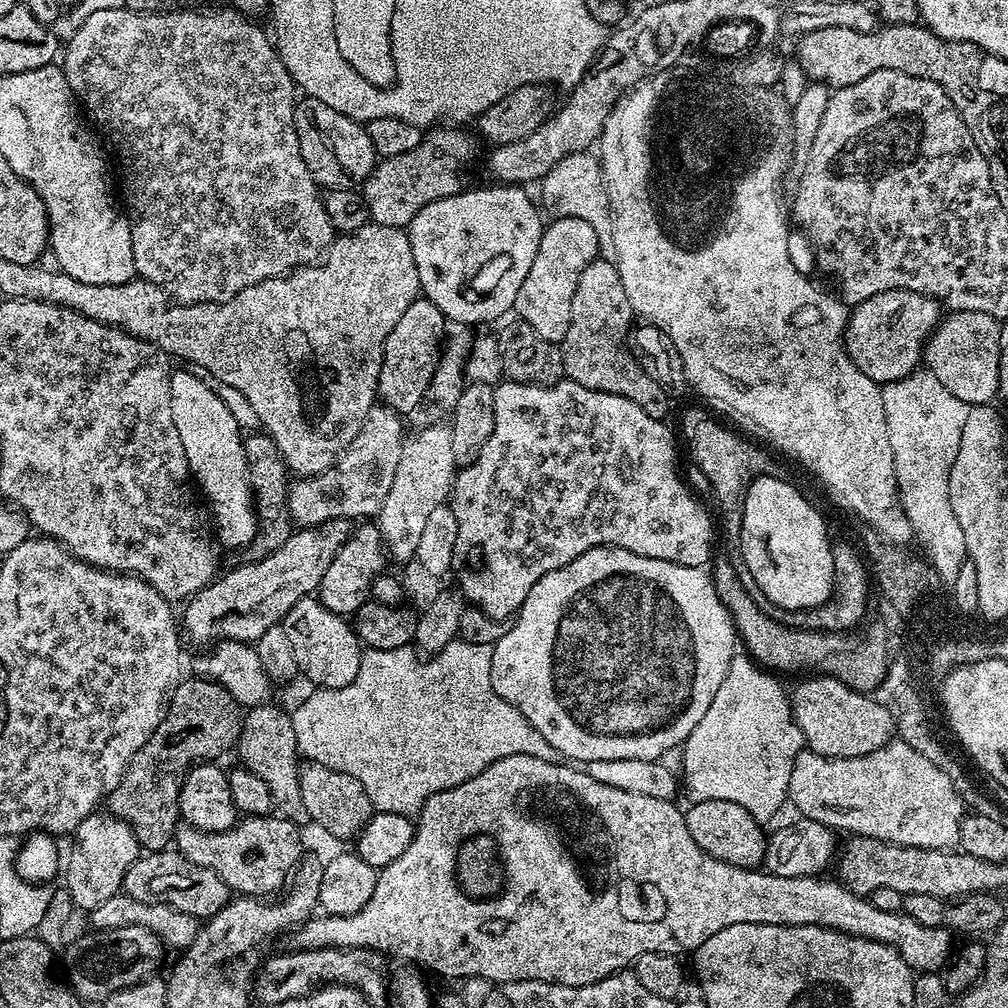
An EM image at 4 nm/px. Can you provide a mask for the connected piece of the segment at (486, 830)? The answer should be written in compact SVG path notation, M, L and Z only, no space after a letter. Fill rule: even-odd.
M507 756L486 766L486 770L482 770L474 778L448 788L445 792L434 794L418 813L420 824L418 820L410 846L406 846L406 850L397 860L379 869L370 900L357 913L349 916L313 915L291 933L293 944L291 947L296 950L371 948L389 957L401 956L404 959L401 961L411 962L416 966L425 964L430 971L437 972L440 976L460 976L459 978L477 976L498 982L545 980L551 984L565 984L577 988L625 971L629 966L635 965L636 959L642 954L664 952L667 956L679 957L680 952L695 953L706 938L718 934L718 930L724 930L726 926L789 924L829 928L835 932L845 932L858 938L882 942L898 950L898 954L902 954L902 958L916 974L936 974L949 963L954 952L954 943L952 944L953 933L947 927L922 926L922 922L914 922L914 918L910 918L902 910L899 912L878 910L878 906L874 906L871 898L859 896L836 878L824 880L823 875L786 878L776 877L765 870L735 868L733 864L727 864L724 860L714 858L700 849L698 842L690 838L690 830L684 821L685 813L679 812L672 800L646 798L646 794L633 794L630 790L614 790L614 786L594 782L594 778L590 778L587 771L580 769L579 772L576 768L579 767L569 766L564 762L558 764L546 762L533 756Z

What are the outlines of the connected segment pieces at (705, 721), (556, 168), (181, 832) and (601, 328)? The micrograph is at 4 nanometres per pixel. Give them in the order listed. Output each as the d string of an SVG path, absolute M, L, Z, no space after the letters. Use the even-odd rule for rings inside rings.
M737 654L730 662L730 670L726 670L726 678L722 678L722 686L718 686L718 694L709 700L706 714L698 718L698 722L686 733L683 741L684 767L682 784L688 787L693 801L725 800L738 802L755 818L767 822L776 811L788 800L790 774L796 757L805 751L804 735L792 718L792 706L789 693L776 680L771 671L765 670L747 654Z
M591 151L571 152L569 156L562 158L548 171L548 175L543 177L543 184L544 196L552 203L557 217L586 218L586 222L594 226L594 234L598 234L600 252L614 253L612 211L608 208L608 191L604 188L604 177L600 175L600 161Z
M276 814L245 815L225 832L201 832L191 826L176 829L174 848L184 859L206 866L226 882L226 886L244 898L268 898L289 883L302 859L297 825Z
M626 286L620 287L616 296L612 296L612 288L608 288L608 292L600 292L600 296L608 296L608 300L596 300L596 288L592 288L592 300L580 300L580 291L576 288L567 301L570 322L563 329L564 340L559 341L565 377L578 382L578 386L586 386L586 390L630 398L630 402L634 402L634 406L642 406L650 418L667 421L668 396L660 385L663 383L655 375L649 374L645 365L634 352L632 357L632 352L628 349L628 331L632 328L634 313L630 298L626 298Z

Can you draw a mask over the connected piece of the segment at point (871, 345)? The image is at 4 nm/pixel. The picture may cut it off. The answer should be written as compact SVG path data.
M905 288L879 292L855 305L846 347L866 378L881 386L898 382L921 367L924 346L941 319L941 305L929 296Z

